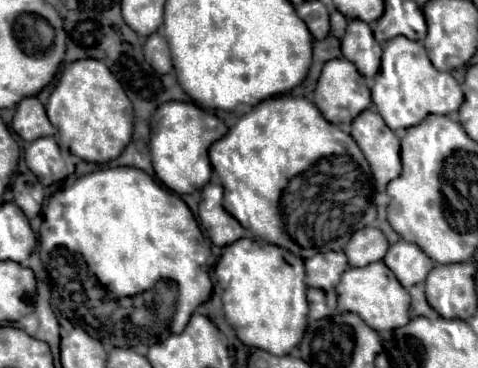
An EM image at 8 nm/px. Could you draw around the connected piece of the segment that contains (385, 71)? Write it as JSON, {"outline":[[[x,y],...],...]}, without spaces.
{"outline":[[[394,37],[382,49],[380,71],[372,85],[372,103],[382,115],[384,123],[396,131],[422,123],[428,115],[448,115],[458,111],[462,105],[462,89],[458,81],[444,71],[438,71],[420,41],[410,41],[406,37]]]}

